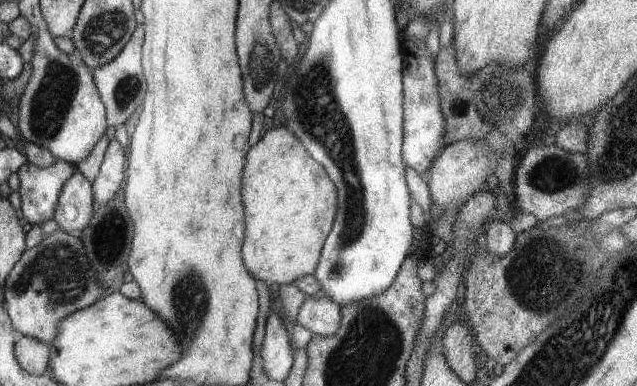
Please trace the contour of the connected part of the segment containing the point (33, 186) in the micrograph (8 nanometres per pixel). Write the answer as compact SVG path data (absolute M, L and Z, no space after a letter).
M62 160L52 162L47 168L39 168L32 164L24 164L17 169L19 196L21 199L20 211L28 220L28 225L51 226L51 217L54 213L60 187L73 174L74 165Z

